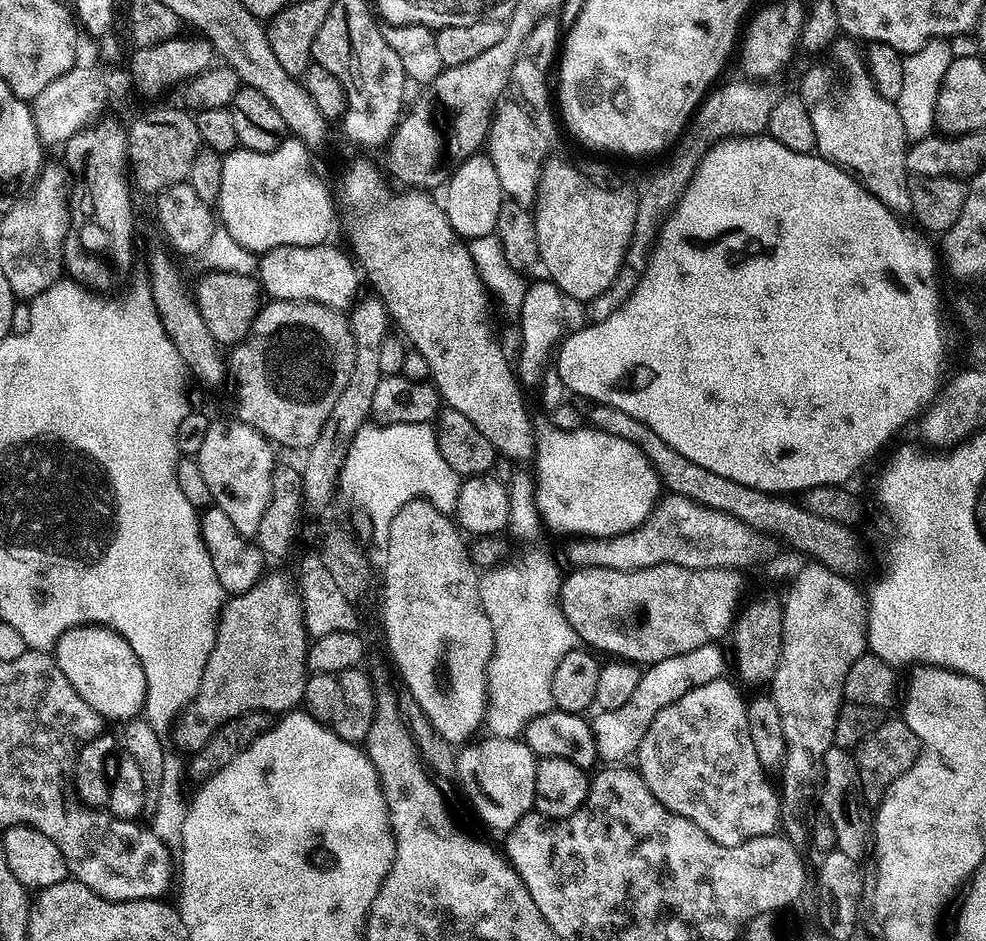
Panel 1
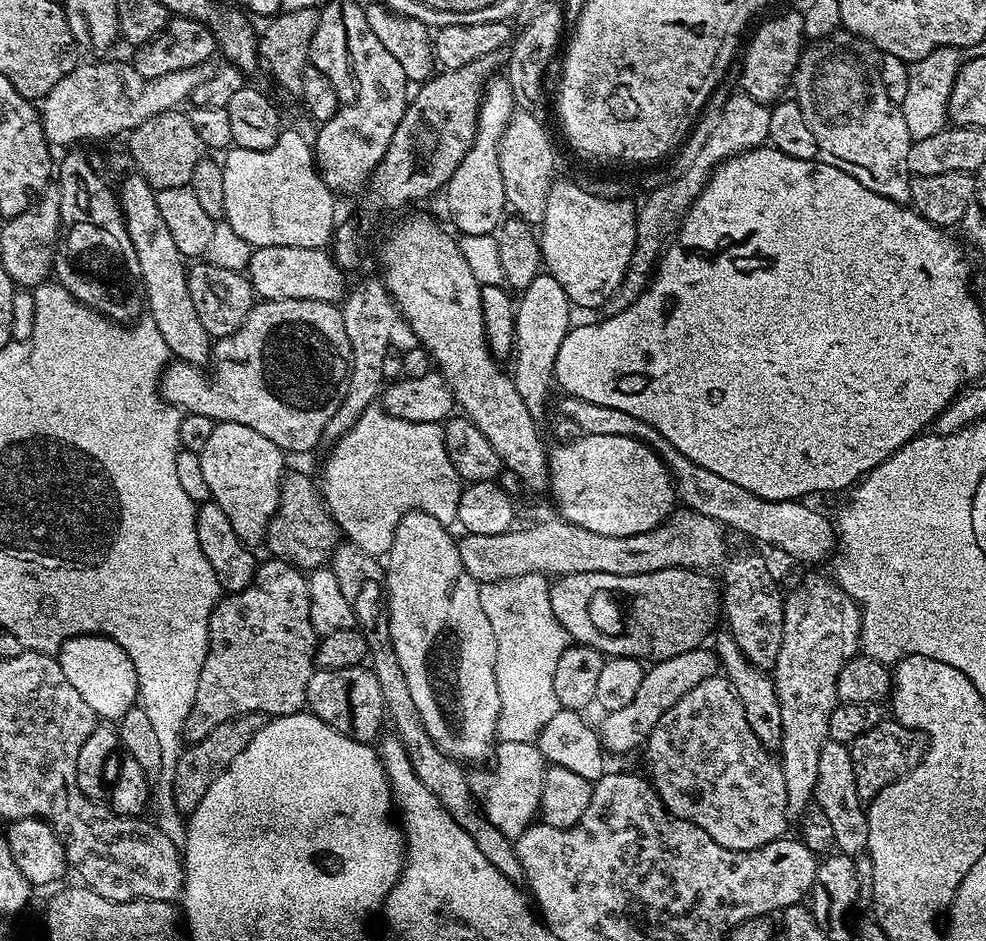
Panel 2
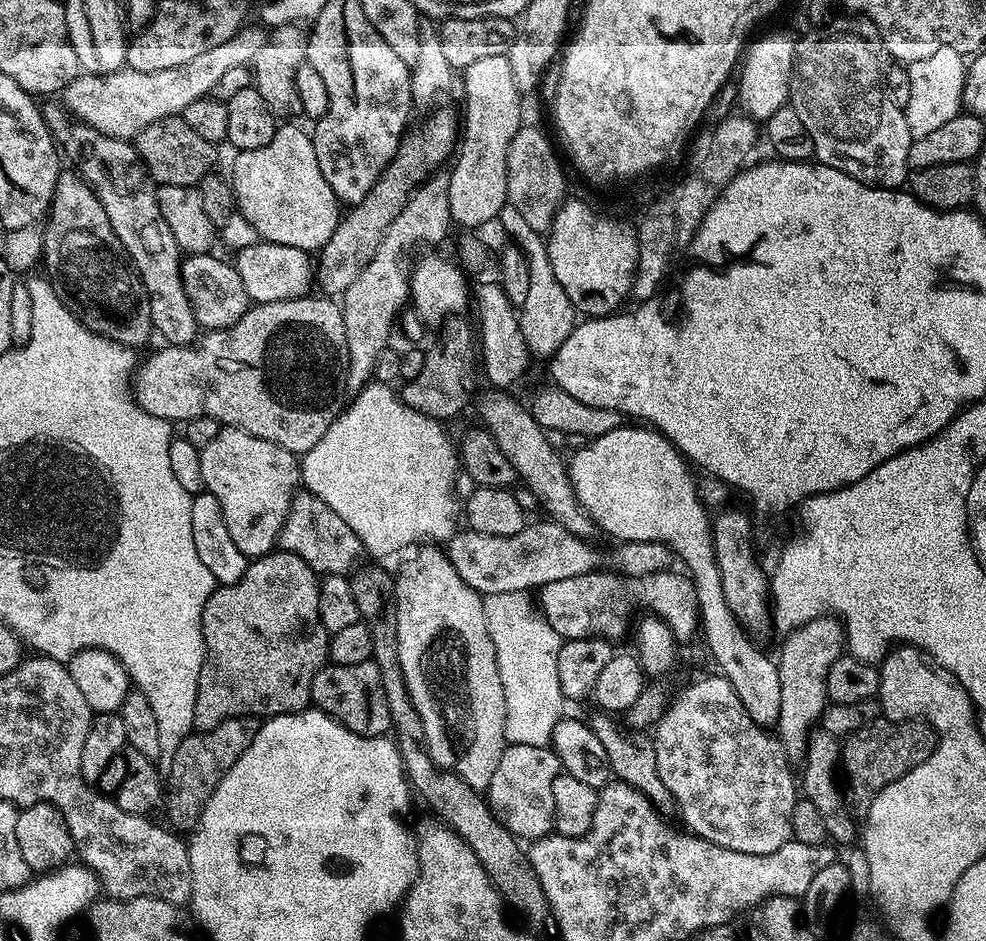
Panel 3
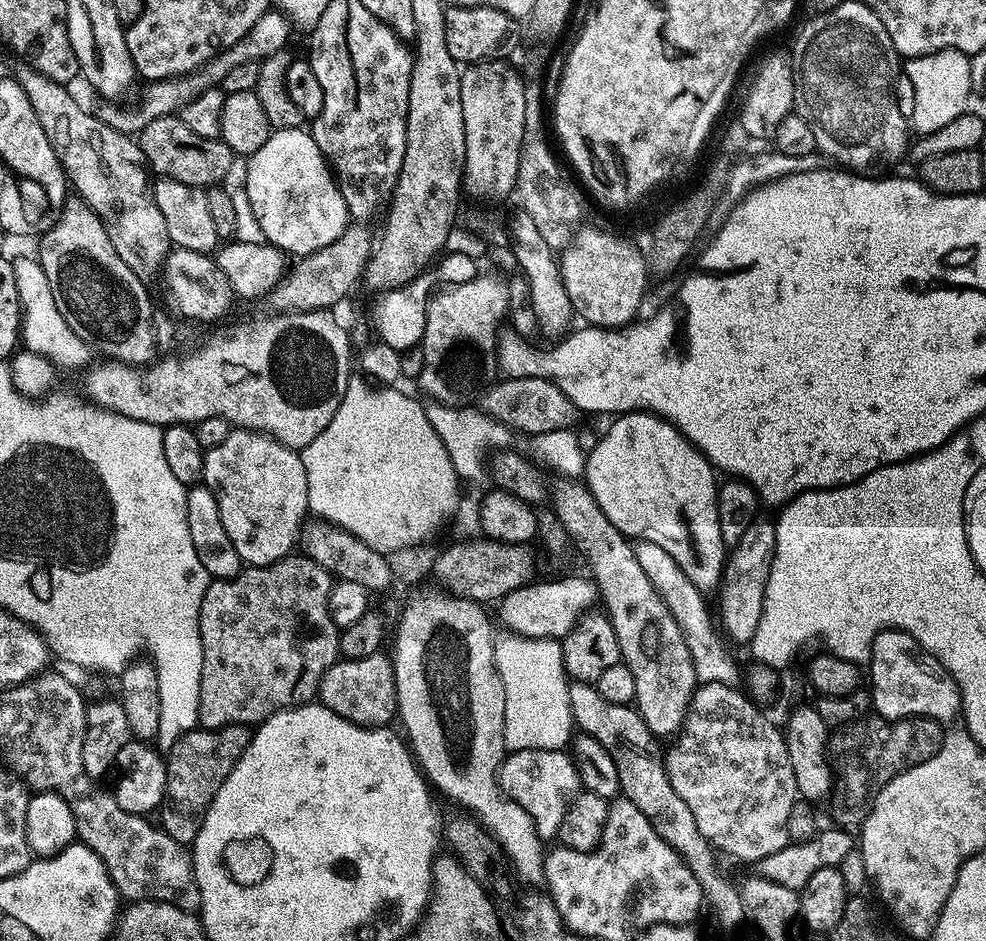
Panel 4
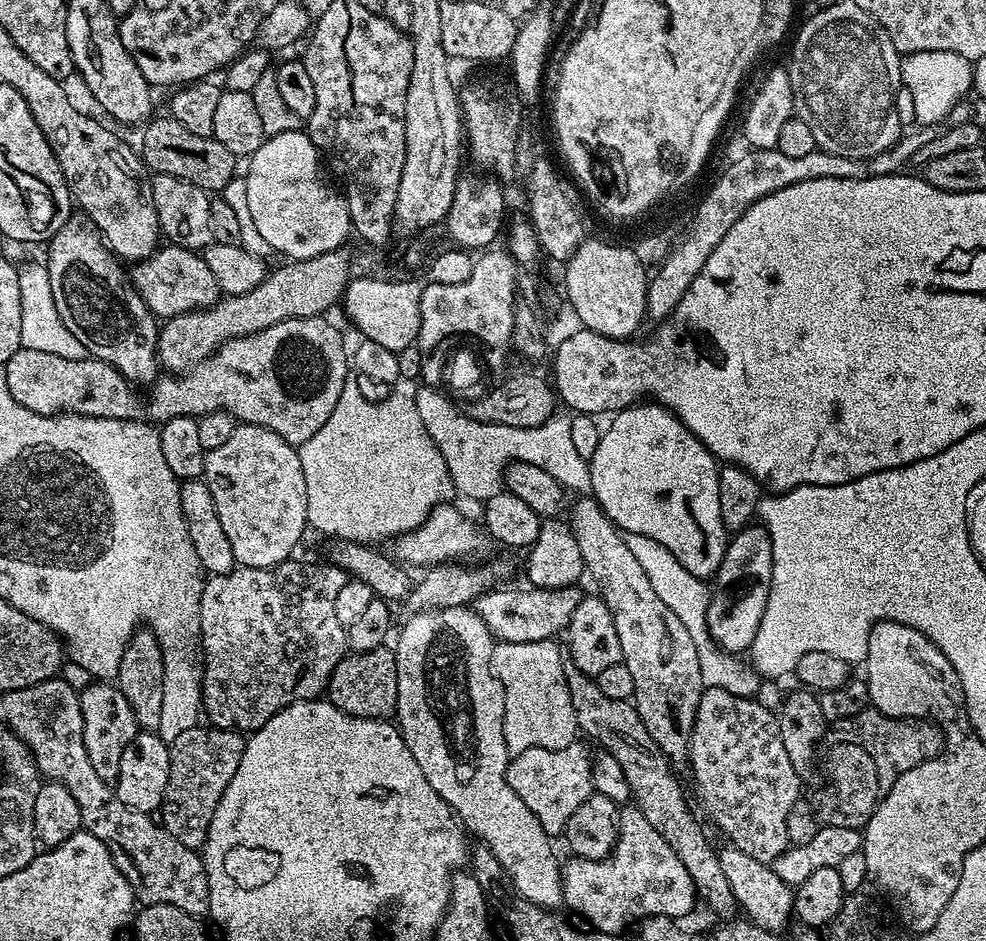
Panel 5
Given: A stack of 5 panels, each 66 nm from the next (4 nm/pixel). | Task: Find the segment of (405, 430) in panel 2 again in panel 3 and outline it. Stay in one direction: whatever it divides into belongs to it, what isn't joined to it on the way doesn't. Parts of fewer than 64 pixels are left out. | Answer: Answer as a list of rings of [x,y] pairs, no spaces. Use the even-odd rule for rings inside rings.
[[[369,382],[351,397],[350,403],[336,417],[330,430],[326,430],[326,434],[322,434],[322,438],[318,438],[318,442],[314,442],[314,446],[309,452],[303,453],[300,460],[300,478],[303,487],[318,498],[322,498],[322,502],[326,502],[326,506],[330,506],[330,510],[334,510],[334,514],[338,514],[338,518],[342,518],[342,522],[346,522],[346,526],[350,526],[350,530],[354,530],[354,534],[358,534],[367,555],[392,556],[395,552],[410,547],[411,544],[420,546],[425,542],[447,542],[458,531],[458,524],[456,524],[456,512],[458,516],[458,504],[456,508],[458,448],[454,440],[452,444],[451,438],[444,433],[444,428],[445,425],[441,421],[406,406],[406,402],[400,399],[395,387]]]

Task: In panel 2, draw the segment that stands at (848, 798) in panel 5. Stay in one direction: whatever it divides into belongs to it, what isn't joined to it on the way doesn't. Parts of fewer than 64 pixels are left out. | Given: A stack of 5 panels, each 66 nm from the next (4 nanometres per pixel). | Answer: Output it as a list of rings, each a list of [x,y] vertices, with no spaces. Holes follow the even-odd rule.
[[[885,718],[878,722],[878,726],[874,726],[874,730],[866,730],[862,738],[853,742],[850,751],[858,794],[861,801],[870,802],[879,792],[886,790],[886,786],[920,765],[926,751],[926,737],[917,728],[899,724],[894,718]]]

